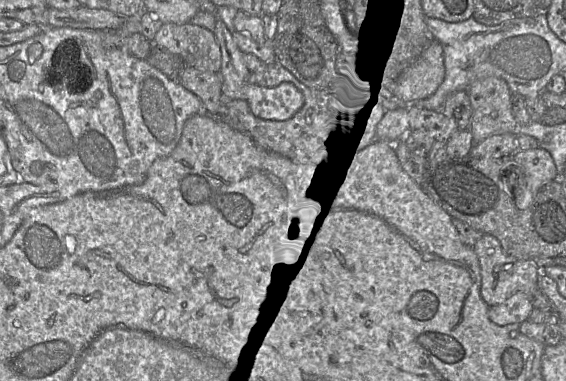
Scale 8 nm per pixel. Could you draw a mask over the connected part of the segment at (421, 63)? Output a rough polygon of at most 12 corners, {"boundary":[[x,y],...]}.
{"boundary":[[433,40],[396,89],[405,104],[426,99],[444,78]]}

